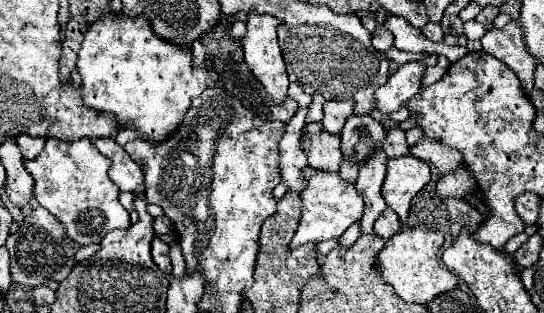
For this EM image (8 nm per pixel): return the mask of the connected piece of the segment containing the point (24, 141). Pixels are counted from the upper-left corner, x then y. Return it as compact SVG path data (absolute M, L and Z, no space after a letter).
M24 134L24 136L18 136L16 142L18 142L18 146L22 148L24 158L30 160L30 158L36 158L36 154L44 148L46 138L42 138L42 136L26 136L26 134Z

